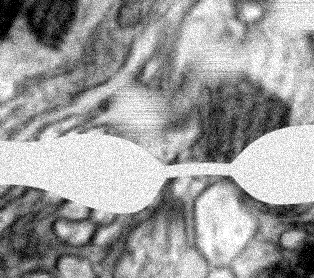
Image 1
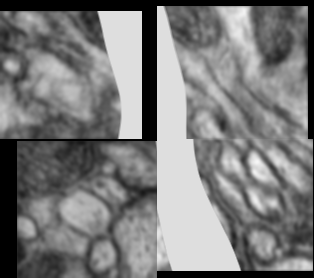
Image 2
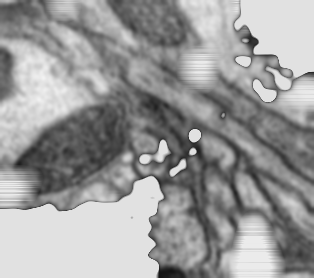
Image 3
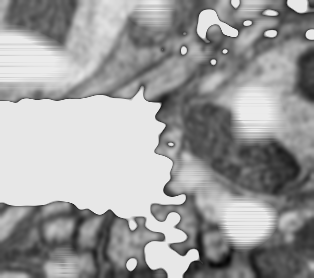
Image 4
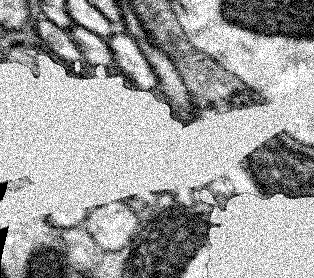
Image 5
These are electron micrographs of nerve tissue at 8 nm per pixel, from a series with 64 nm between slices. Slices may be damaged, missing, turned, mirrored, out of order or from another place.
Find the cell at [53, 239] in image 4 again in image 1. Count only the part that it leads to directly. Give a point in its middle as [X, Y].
[70, 233]

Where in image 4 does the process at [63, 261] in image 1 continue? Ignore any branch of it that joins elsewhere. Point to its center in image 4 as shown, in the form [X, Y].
[80, 272]

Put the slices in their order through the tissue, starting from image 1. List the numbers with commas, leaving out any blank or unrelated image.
1, 2, 5, 3, 4

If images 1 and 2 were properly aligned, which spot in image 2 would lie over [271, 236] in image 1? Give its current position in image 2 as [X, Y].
[43, 222]

